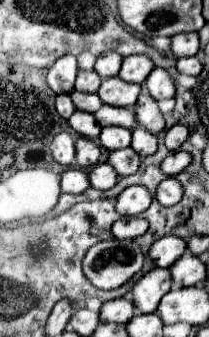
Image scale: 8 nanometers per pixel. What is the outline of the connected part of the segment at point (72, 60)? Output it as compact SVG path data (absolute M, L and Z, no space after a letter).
M65 54L49 68L47 84L55 94L63 94L63 92L71 94L75 76L77 76L77 58L73 54Z

